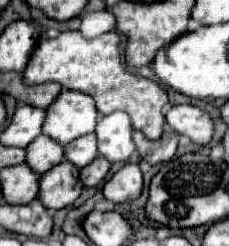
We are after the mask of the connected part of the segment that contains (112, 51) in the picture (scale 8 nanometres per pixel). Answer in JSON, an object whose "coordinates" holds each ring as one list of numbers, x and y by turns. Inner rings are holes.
{"coordinates":[[63,31,55,39,41,39,31,53,23,71,25,85,55,81,63,89,75,89,95,99,101,115,125,111,131,117,133,129,139,129,147,139,159,139,165,125,165,109,169,107,167,93,159,83,129,73,119,57,119,35,115,31,85,39,79,31]]}

